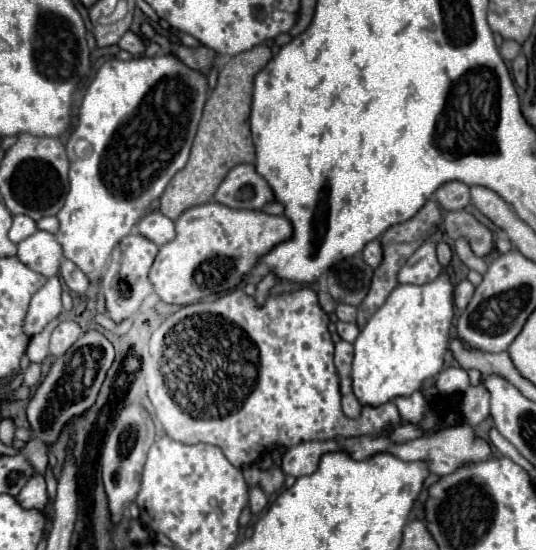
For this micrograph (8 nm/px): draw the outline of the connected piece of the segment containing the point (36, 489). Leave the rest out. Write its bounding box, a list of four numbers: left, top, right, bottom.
[16,475,46,511]

